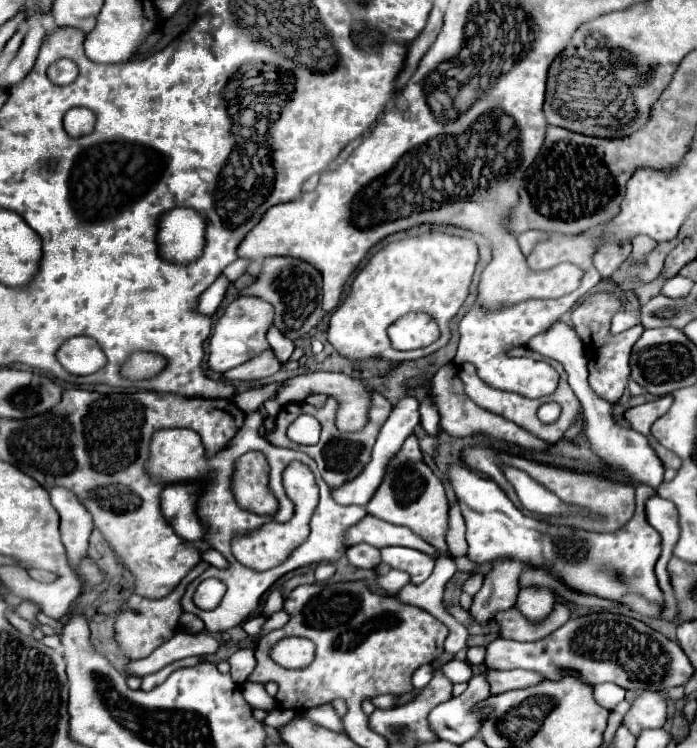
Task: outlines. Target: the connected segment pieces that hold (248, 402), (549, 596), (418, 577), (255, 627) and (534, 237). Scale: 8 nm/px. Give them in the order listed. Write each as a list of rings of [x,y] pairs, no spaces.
[[[280,382],[278,384],[262,386],[262,388],[252,388],[252,390],[246,390],[246,392],[236,394],[234,396],[234,402],[244,412],[254,412],[254,410],[258,410],[258,406],[262,406],[262,402],[266,402],[268,398],[274,398],[276,392],[278,392],[278,388],[280,388]]]
[[[524,588],[518,594],[516,608],[522,610],[524,616],[528,616],[528,620],[542,622],[554,610],[556,602],[556,596],[546,588]]]
[[[404,546],[382,548],[382,562],[410,574],[412,584],[422,584],[434,570],[432,556],[426,556],[424,552],[418,552],[414,548],[404,548]]]
[[[252,616],[250,620],[246,620],[244,624],[242,624],[242,628],[246,630],[246,634],[248,636],[254,636],[254,634],[258,634],[260,632],[260,628],[262,628],[262,624],[266,622],[266,618],[264,616]]]
[[[530,230],[530,232],[520,234],[520,236],[518,236],[518,244],[520,244],[520,248],[522,248],[522,254],[528,256],[528,254],[534,250],[534,246],[536,246],[538,242],[542,242],[542,240],[546,240],[546,234],[542,234],[542,232],[538,232],[538,230]]]

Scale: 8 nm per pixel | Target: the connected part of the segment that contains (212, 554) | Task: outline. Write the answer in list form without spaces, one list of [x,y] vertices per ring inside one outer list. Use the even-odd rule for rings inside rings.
[[[208,550],[208,552],[204,552],[202,554],[202,560],[206,560],[206,562],[210,562],[212,566],[216,566],[216,568],[222,568],[222,570],[226,570],[226,568],[230,568],[230,562],[218,552],[218,550]]]

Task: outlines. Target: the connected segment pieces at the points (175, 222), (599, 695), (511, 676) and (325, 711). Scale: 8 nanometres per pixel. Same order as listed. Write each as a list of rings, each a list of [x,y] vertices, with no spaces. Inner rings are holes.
[[[192,208],[168,210],[158,218],[158,248],[160,256],[174,264],[196,262],[206,244],[206,222]]]
[[[598,684],[594,686],[594,698],[602,708],[614,710],[624,700],[624,690],[616,684]]]
[[[490,670],[488,680],[490,680],[490,692],[502,694],[516,688],[528,688],[530,684],[540,684],[546,678],[538,672],[528,672],[528,670],[506,670],[506,672]]]
[[[330,704],[312,708],[312,710],[306,712],[306,716],[310,716],[310,720],[314,720],[316,724],[322,724],[322,726],[334,730],[334,732],[346,732],[342,720],[336,716],[336,712],[334,712],[334,708]]]

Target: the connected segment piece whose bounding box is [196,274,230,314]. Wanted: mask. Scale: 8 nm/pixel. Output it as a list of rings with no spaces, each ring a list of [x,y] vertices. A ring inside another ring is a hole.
[[[220,274],[216,278],[216,282],[200,296],[200,302],[198,302],[198,308],[196,310],[198,312],[204,312],[204,314],[214,314],[216,308],[220,306],[220,302],[222,302],[224,294],[226,294],[228,284],[230,284],[230,280],[224,274]]]

